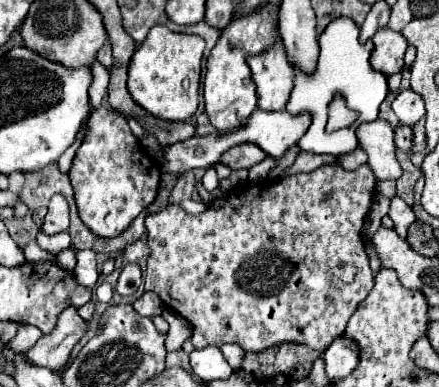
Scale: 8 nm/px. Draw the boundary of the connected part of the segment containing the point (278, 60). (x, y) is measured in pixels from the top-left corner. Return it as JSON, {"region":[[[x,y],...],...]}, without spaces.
{"region":[[[277,39],[273,51],[265,51],[265,55],[249,57],[249,67],[253,71],[253,81],[257,85],[259,109],[263,111],[285,109],[293,89],[295,71],[285,59],[285,49],[281,39]]]}

